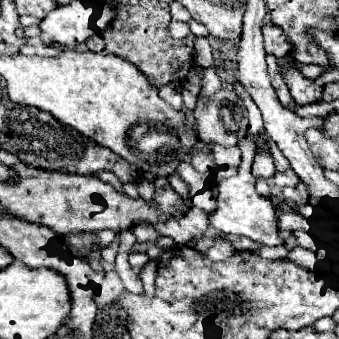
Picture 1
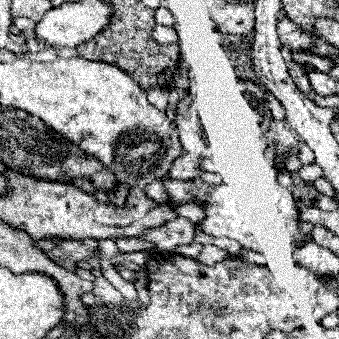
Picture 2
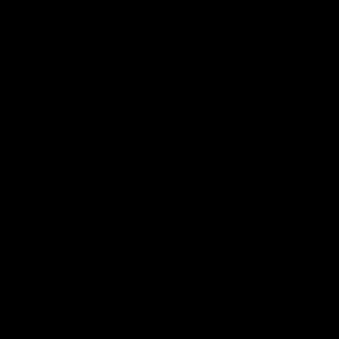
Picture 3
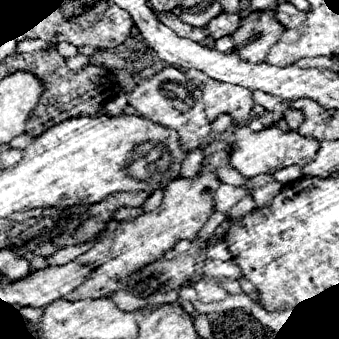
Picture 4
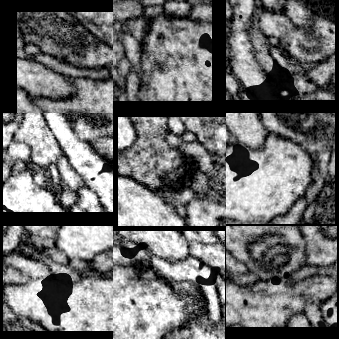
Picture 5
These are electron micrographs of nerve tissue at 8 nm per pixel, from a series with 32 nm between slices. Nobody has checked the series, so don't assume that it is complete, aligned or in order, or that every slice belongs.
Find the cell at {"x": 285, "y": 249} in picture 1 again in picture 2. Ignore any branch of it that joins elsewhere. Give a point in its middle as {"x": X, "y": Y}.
{"x": 251, "y": 257}

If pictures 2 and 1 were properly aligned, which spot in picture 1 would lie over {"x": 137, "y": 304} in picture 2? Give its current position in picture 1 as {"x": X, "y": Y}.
{"x": 141, "y": 302}

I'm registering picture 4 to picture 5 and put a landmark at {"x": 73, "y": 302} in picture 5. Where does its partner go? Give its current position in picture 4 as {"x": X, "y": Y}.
{"x": 36, "y": 171}

